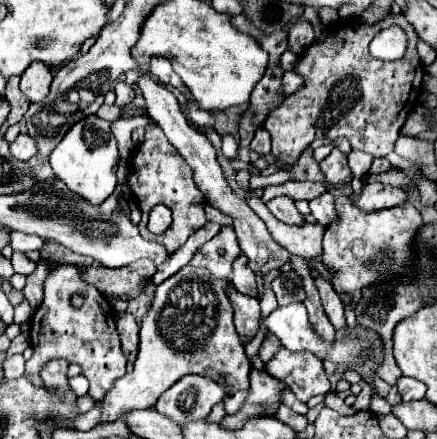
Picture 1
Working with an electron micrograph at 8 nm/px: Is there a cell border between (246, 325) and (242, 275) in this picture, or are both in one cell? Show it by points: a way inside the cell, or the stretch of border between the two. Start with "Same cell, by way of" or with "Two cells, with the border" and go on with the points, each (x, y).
Two cells, with the border (233, 288), (237, 289), (239, 292), (242, 292), (243, 294), (246, 294), (247, 296), (259, 297)

